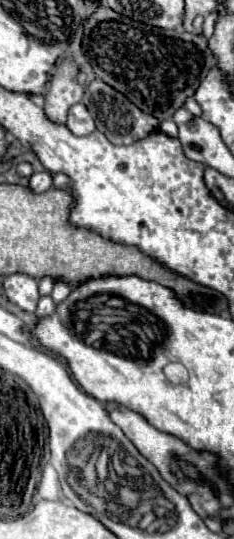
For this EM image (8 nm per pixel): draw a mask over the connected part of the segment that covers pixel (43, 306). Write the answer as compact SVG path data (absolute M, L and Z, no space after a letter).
M43 296L37 304L37 310L35 310L35 316L39 318L45 318L45 316L51 316L55 312L55 304L51 300L51 296Z

